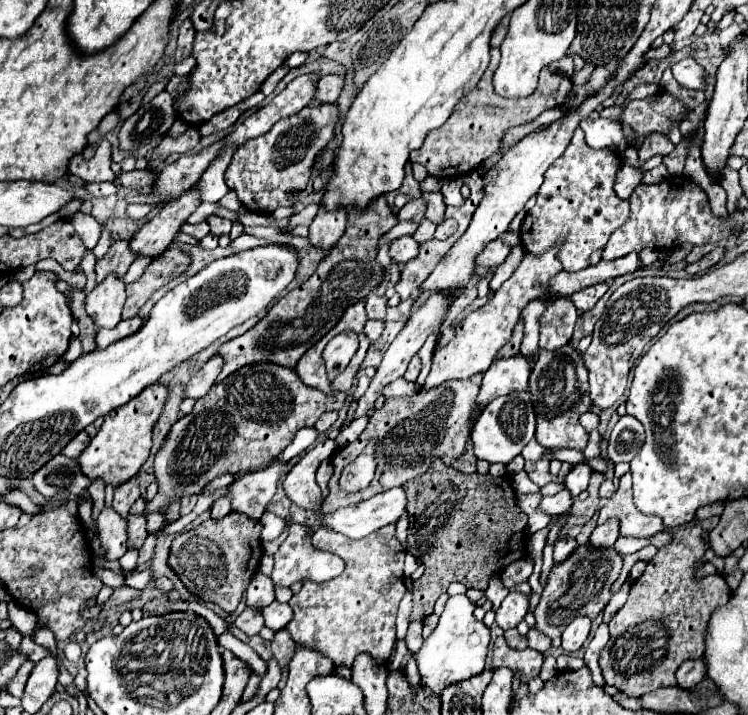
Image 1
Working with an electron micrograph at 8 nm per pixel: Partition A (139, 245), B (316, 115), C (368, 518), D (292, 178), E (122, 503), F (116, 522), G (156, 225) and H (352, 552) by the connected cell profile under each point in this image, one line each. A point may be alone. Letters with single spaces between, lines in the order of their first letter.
A G
B D
C
E
F
H

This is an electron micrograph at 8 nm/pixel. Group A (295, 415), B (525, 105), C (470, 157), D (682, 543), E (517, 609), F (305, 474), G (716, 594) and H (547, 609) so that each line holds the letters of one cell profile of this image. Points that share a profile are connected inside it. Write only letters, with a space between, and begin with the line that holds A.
A
B C
D G
E
F
H

